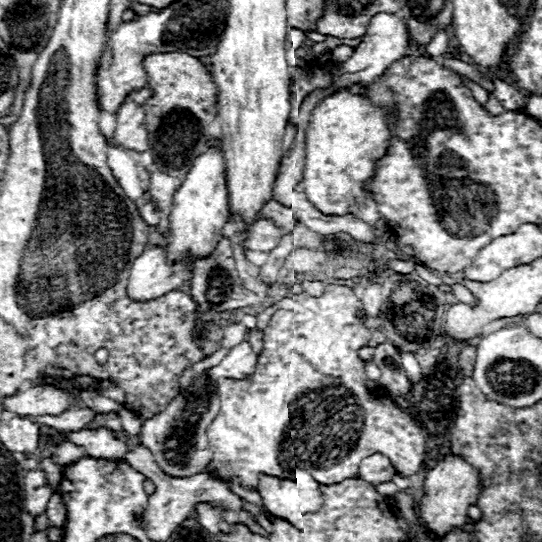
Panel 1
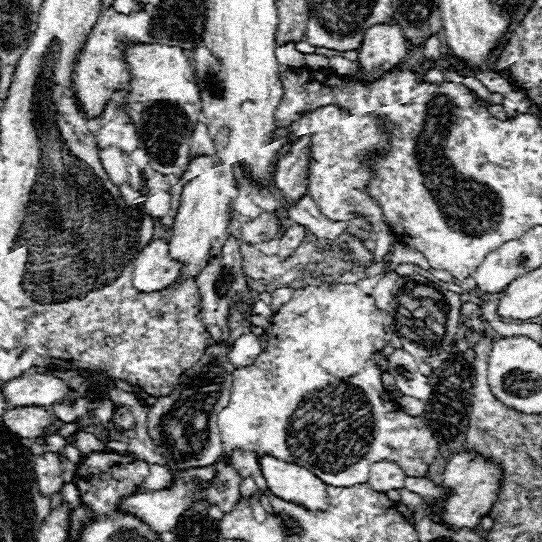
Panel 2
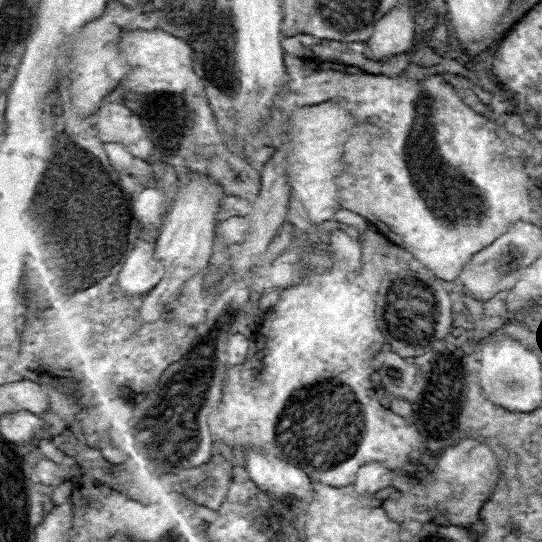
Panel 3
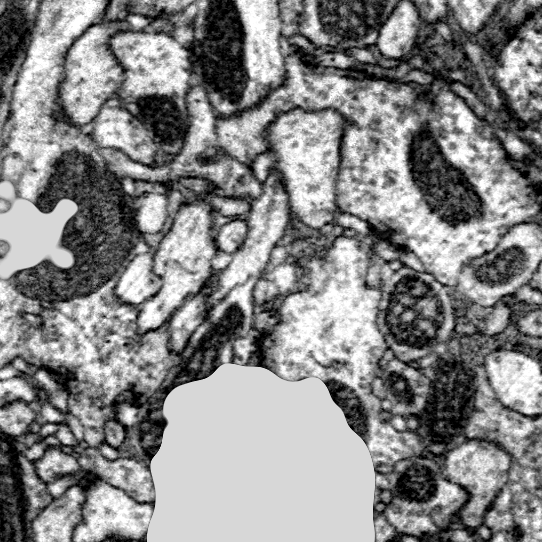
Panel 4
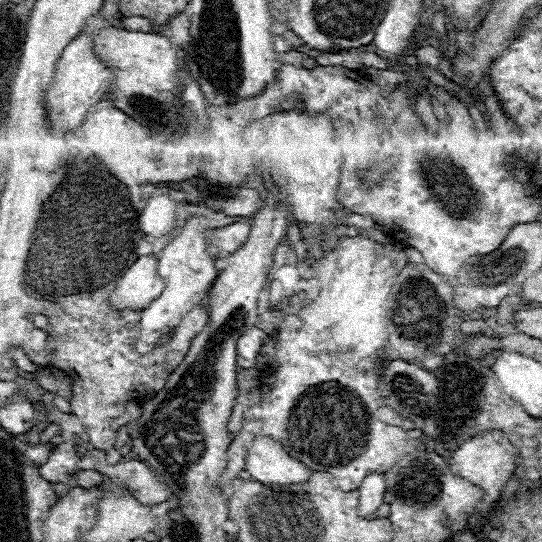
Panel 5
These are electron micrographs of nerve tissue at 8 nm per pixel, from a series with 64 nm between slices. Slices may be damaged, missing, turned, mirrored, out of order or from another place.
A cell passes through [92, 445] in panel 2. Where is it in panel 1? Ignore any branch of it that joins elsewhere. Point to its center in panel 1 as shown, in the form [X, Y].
[68, 452]

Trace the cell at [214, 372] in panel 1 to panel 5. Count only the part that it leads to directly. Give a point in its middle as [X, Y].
[248, 347]

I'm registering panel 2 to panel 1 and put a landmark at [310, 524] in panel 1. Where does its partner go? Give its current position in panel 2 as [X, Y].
[320, 528]

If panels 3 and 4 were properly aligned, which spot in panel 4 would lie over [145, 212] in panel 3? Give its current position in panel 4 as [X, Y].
[147, 216]

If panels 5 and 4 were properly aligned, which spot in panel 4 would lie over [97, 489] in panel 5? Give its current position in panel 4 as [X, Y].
[93, 489]

